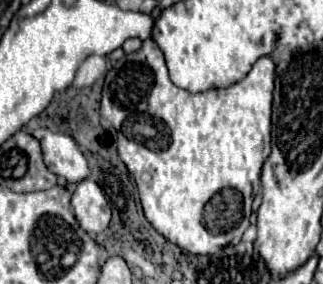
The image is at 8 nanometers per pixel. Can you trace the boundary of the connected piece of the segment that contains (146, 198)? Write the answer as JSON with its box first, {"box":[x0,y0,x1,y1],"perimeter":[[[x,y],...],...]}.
{"box":[101,38,275,254],"perimeter":[[[151,38],[143,40],[141,50],[137,50],[133,54],[125,54],[107,72],[105,84],[103,84],[103,98],[101,98],[101,118],[105,118],[117,130],[117,152],[119,152],[119,158],[125,162],[129,174],[137,182],[137,190],[139,190],[139,198],[141,198],[141,206],[143,206],[145,218],[151,222],[151,226],[159,234],[163,234],[167,240],[171,240],[173,244],[177,244],[181,250],[191,252],[191,254],[215,254],[215,252],[223,250],[229,244],[239,244],[243,232],[249,228],[251,202],[253,202],[253,196],[255,196],[255,192],[259,188],[261,168],[263,168],[263,162],[271,154],[271,102],[273,102],[273,82],[275,82],[275,62],[273,62],[271,56],[261,56],[251,66],[251,70],[247,72],[247,76],[241,82],[235,82],[229,88],[213,88],[213,90],[205,90],[201,94],[191,94],[191,92],[187,92],[183,88],[177,88],[169,80],[163,52],[159,50],[159,46]]]}

